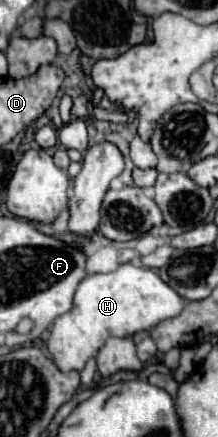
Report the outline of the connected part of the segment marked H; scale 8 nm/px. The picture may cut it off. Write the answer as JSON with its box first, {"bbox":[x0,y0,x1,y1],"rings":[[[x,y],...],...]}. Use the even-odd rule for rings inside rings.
{"bbox":[47,264,183,370],"rings":[[[121,264],[115,272],[87,276],[75,292],[75,308],[59,316],[51,326],[47,350],[59,370],[81,370],[111,336],[129,336],[149,330],[161,320],[173,318],[183,310],[183,298],[161,278],[137,264]]]}

